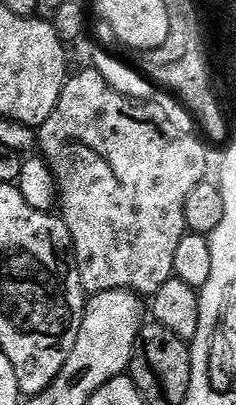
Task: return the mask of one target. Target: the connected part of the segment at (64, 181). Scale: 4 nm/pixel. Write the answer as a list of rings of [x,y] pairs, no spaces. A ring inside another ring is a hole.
[[[93,66],[87,67],[86,72],[74,71],[63,86],[63,94],[47,122],[43,122],[39,129],[39,152],[57,180],[59,193],[59,215],[64,220],[67,230],[73,239],[73,254],[77,257],[77,269],[86,293],[106,292],[128,288],[142,298],[152,298],[168,280],[174,279],[175,249],[187,234],[185,226],[185,207],[187,194],[195,190],[195,186],[206,183],[209,172],[209,148],[168,108],[165,104],[153,104],[145,100],[135,100],[129,96],[117,93],[103,74],[97,72]]]

